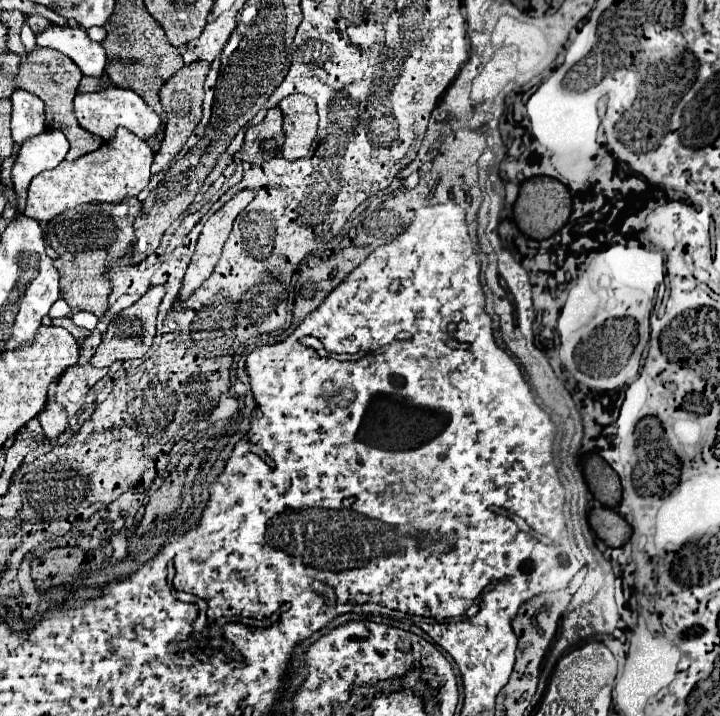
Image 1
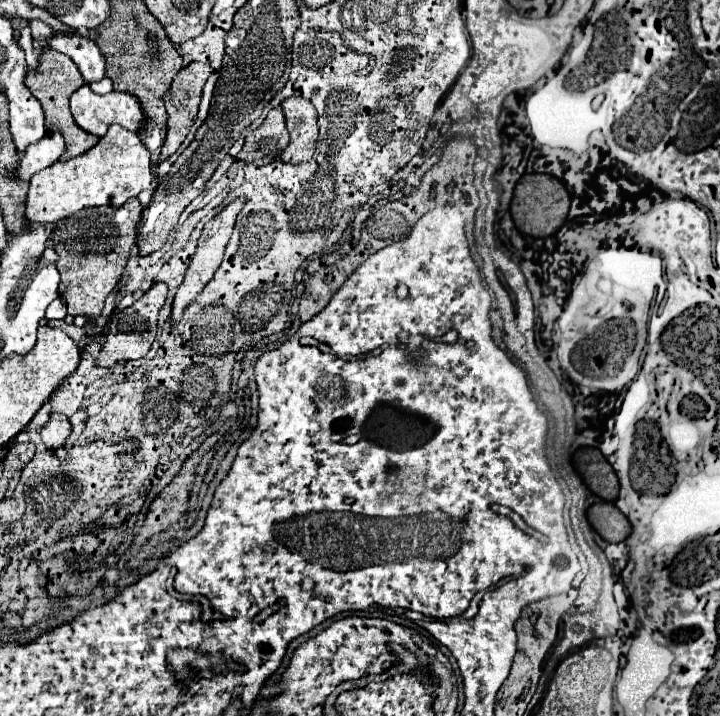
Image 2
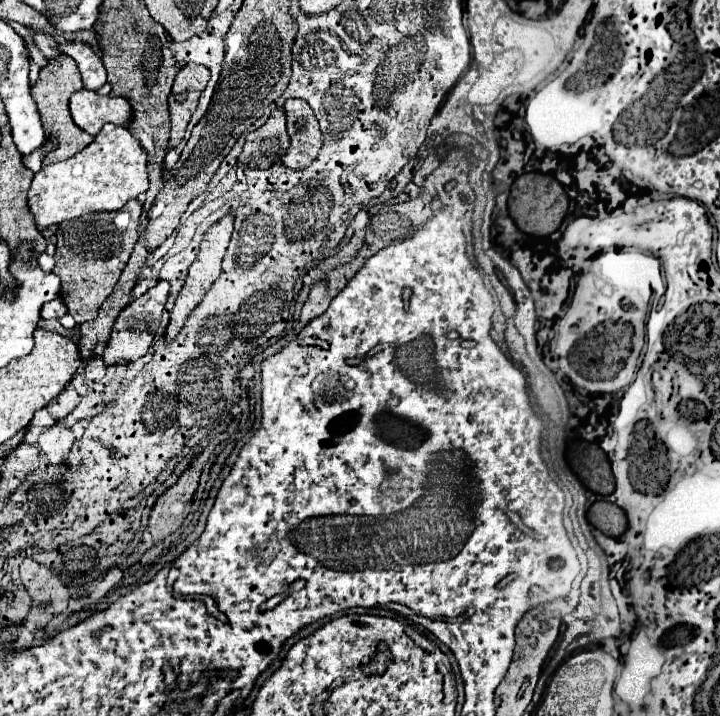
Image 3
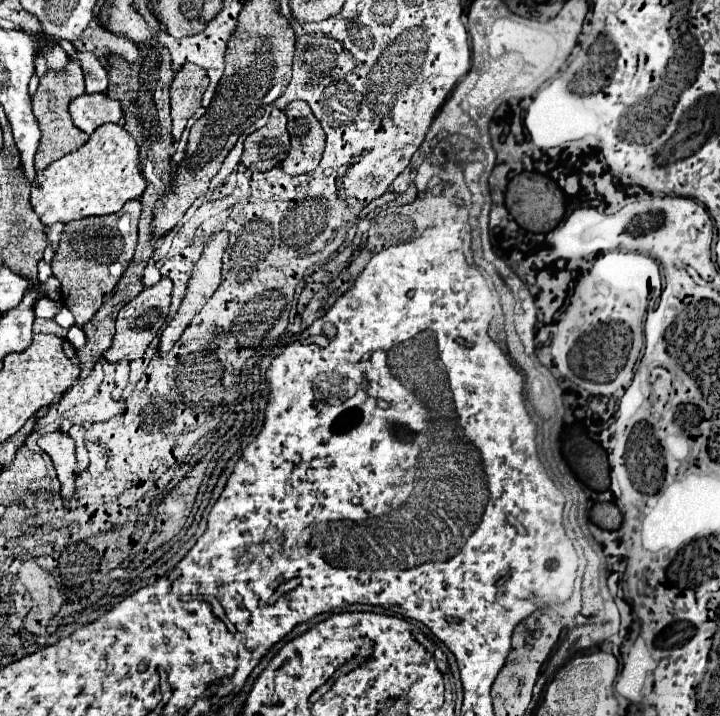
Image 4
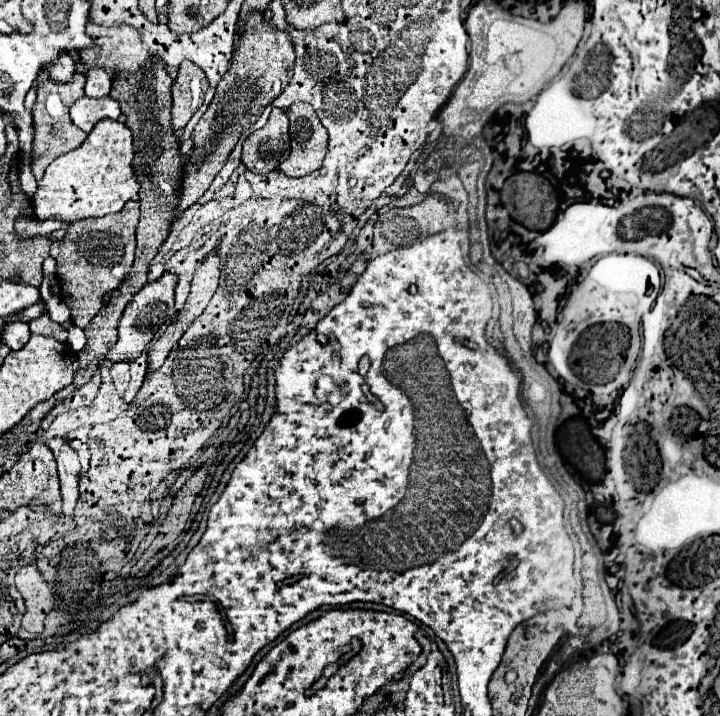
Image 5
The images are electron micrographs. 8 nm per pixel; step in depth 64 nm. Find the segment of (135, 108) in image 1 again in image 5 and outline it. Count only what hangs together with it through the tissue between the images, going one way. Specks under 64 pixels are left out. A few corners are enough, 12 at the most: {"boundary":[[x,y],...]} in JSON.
{"boundary":[[80,98],[72,122],[86,132],[102,118],[118,120],[112,98]]}

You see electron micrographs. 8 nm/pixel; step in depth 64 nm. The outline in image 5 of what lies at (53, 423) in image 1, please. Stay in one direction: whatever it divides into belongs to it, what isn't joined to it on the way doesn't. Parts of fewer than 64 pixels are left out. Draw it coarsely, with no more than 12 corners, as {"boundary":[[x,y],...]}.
{"boundary":[[48,440],[56,456],[62,512],[72,516],[78,502],[80,462],[68,442]]}

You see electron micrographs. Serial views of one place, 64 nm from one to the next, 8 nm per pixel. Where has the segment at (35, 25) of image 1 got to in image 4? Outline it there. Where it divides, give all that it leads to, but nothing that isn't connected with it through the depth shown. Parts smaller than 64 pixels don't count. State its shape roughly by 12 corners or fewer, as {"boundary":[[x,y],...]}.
{"boundary":[[54,46],[46,52],[48,70],[62,72],[68,64],[68,54]]}

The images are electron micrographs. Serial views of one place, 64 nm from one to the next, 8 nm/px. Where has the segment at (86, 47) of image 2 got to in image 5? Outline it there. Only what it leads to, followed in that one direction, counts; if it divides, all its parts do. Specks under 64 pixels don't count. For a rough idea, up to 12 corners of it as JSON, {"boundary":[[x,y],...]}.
{"boundary":[[90,70],[84,94],[106,98],[112,78],[104,70]]}

